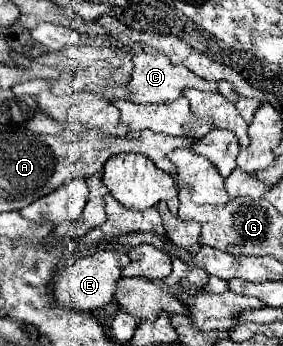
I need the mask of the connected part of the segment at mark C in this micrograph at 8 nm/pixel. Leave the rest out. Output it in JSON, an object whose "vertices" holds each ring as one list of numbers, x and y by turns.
{"vertices":[[139,53,133,57,135,63,135,71,133,77,129,81,129,87,133,89,133,95,129,97,129,101,133,103,161,103,161,101,175,101,183,95,183,89,195,87,195,89,203,89,203,91,217,91,217,83,215,81,207,81,199,75,195,75,193,71,187,71,187,67,183,65,173,65,167,55,161,53]]}

